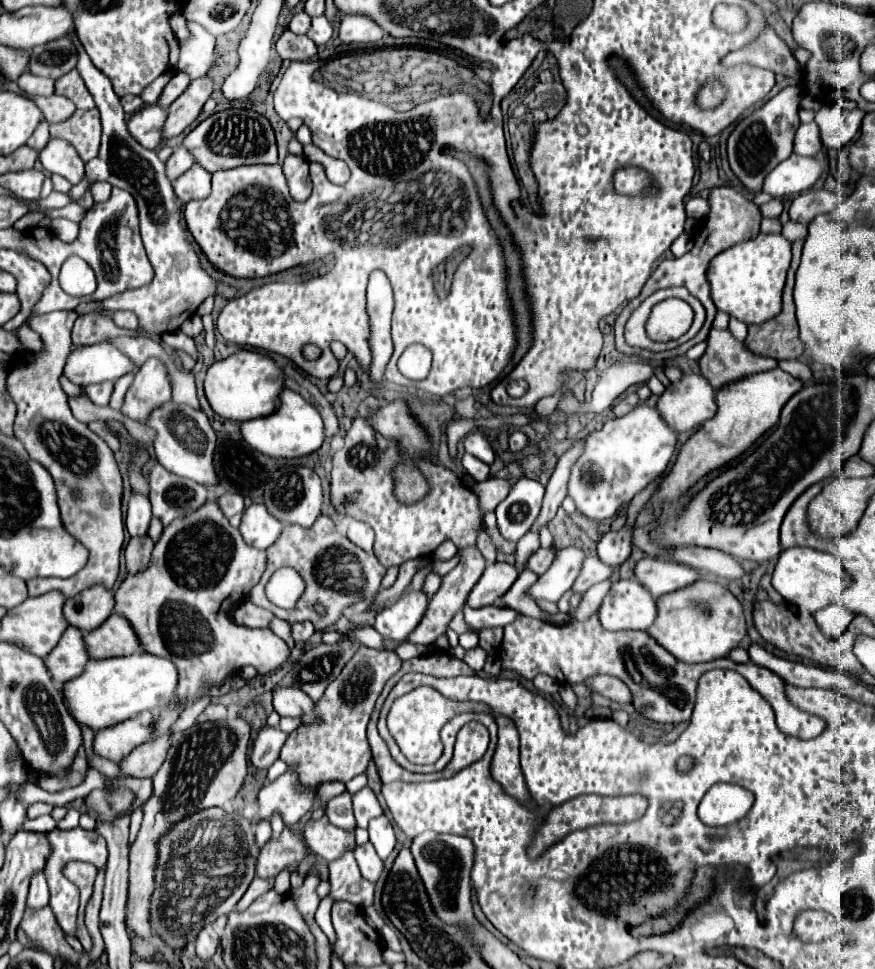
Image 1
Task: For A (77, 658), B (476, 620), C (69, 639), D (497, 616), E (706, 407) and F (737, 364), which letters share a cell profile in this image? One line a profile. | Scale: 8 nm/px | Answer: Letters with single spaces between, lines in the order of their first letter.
A C
B D
E
F

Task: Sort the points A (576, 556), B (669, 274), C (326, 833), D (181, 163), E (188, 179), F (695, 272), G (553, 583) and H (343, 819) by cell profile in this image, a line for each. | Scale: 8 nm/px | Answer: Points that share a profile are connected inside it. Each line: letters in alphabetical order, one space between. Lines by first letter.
A G
B F
C
D
E
H

